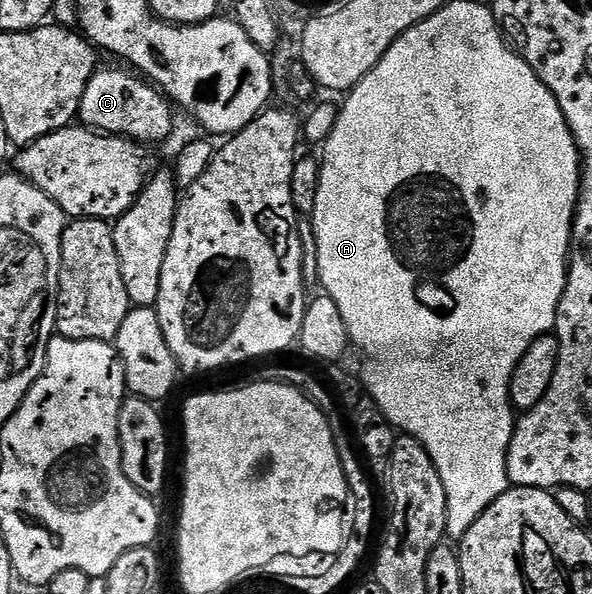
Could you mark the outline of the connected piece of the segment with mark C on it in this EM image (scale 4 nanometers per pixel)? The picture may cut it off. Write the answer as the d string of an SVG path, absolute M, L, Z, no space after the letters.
M124 67L104 68L94 72L91 82L87 82L87 90L83 90L80 123L102 134L124 136L126 140L136 140L146 146L163 143L173 132L175 113L174 105L165 93L148 79Z

